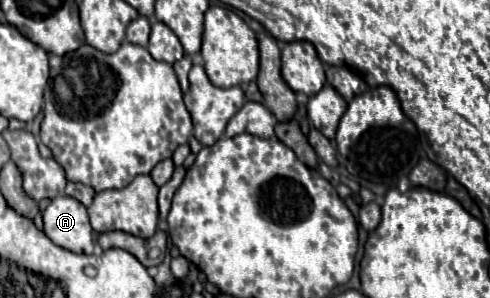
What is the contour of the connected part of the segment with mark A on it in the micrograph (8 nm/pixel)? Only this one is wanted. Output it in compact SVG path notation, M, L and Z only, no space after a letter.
M66 195L54 197L42 215L44 233L56 245L72 253L94 253L94 231L80 201Z

